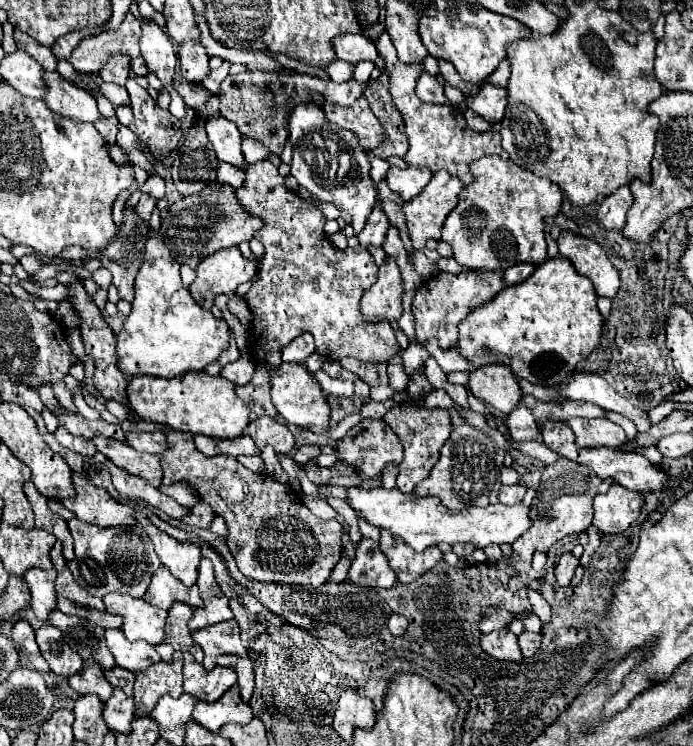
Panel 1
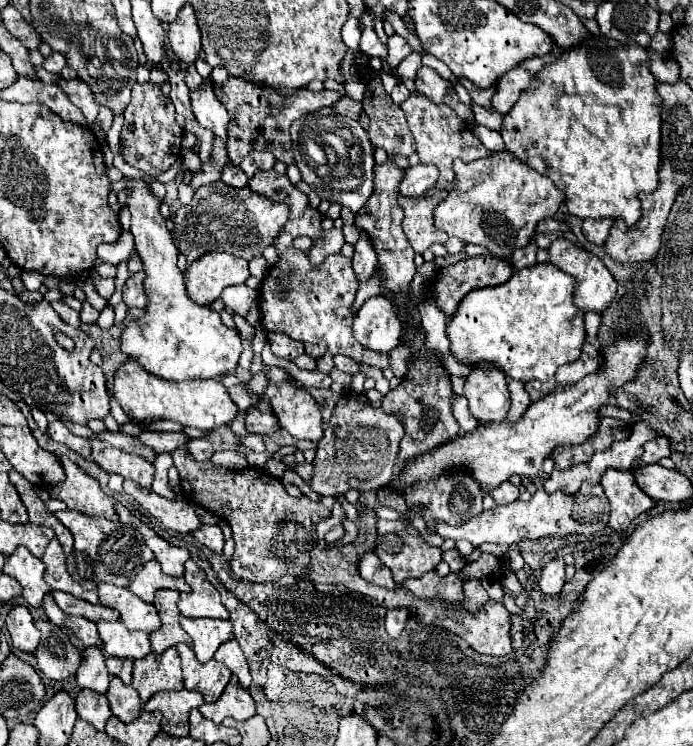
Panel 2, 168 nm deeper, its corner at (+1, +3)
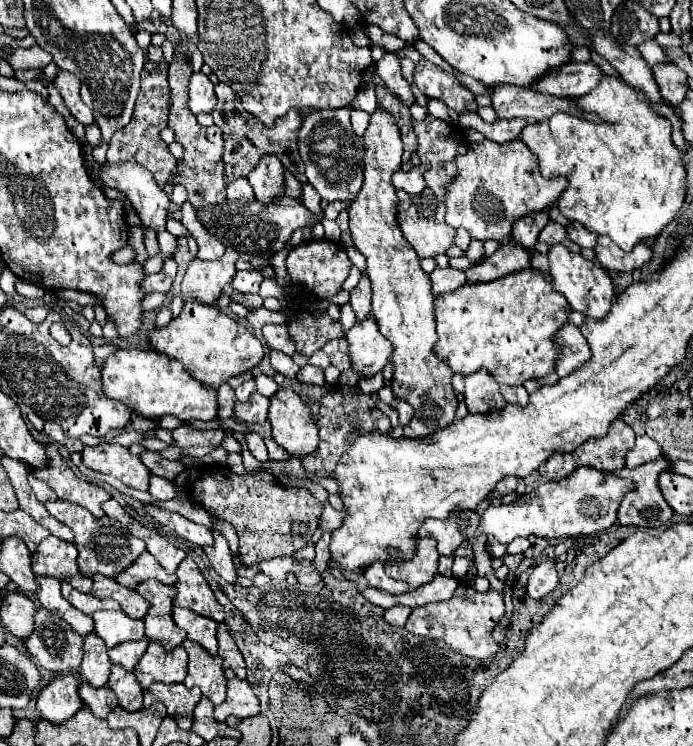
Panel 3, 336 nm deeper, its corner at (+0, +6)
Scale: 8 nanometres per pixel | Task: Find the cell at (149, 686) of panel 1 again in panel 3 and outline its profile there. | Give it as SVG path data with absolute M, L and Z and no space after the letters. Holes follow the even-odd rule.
M150 642L144 656L134 666L134 676L140 682L142 690L148 690L154 682L178 684L186 678L188 654L182 646L166 652L158 642Z

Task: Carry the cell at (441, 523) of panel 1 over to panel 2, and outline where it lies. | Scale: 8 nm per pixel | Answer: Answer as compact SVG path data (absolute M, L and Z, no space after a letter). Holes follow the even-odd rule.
M583 483L581 489L575 495L565 495L563 491L557 491L549 495L547 491L539 489L529 501L513 501L509 505L499 505L493 511L483 511L481 517L473 517L473 521L467 521L467 525L451 527L451 525L437 525L437 533L445 539L465 539L473 547L481 543L499 543L499 545L513 545L523 539L541 539L549 535L568 536L582 535L594 536L597 531L607 527L609 521L609 503L603 493L601 485Z

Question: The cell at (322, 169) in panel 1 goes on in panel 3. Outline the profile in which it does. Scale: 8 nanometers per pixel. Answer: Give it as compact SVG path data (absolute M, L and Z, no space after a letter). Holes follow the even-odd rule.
M350 106L340 110L314 110L302 118L298 132L298 152L306 168L306 178L328 200L352 202L364 182L364 142L354 134L350 124Z

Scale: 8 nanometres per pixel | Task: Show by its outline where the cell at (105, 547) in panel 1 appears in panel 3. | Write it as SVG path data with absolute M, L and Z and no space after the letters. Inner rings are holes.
M56 500L56 502L48 502L44 504L50 514L54 518L58 518L60 522L64 522L72 532L74 532L74 544L78 548L78 568L80 574L92 578L94 574L104 574L108 578L114 578L116 574L124 572L142 552L146 552L146 546L140 538L136 538L134 534L130 534L130 530L116 522L114 518L102 516L96 518L94 514L90 514L86 508L66 502L66 500Z

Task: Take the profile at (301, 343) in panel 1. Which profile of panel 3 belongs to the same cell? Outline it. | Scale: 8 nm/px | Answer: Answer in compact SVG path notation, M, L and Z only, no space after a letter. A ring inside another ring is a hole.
M266 324L262 328L262 334L264 334L264 340L268 342L268 346L272 350L280 350L280 352L284 352L288 356L292 356L296 352L296 344L294 344L294 340L288 334L284 324L280 324L280 326L278 324Z

